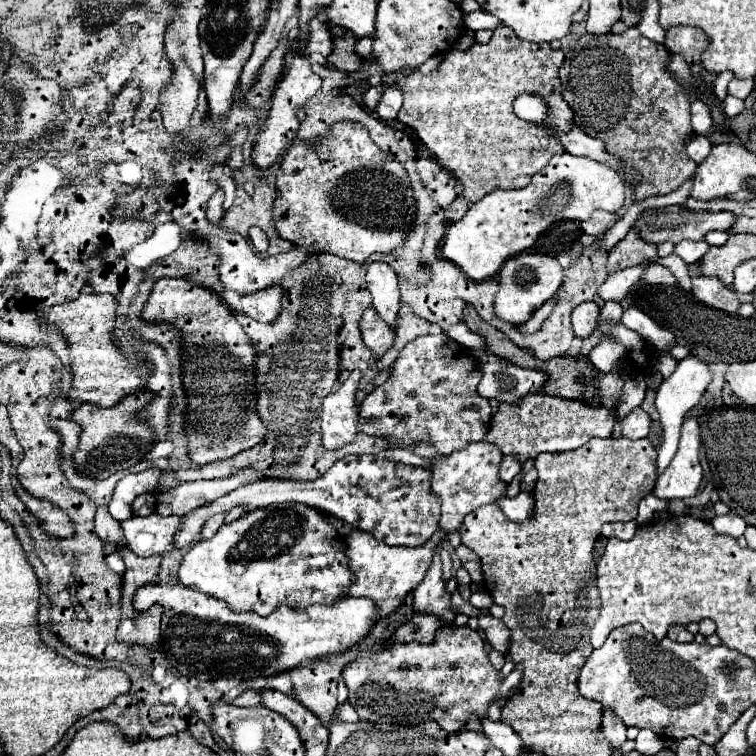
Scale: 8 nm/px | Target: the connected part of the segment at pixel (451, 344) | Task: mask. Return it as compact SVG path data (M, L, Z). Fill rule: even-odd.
M440 332L440 334L424 334L424 336L418 336L418 338L414 338L412 342L408 342L402 350L400 350L400 354L398 354L398 358L396 358L396 362L394 362L394 366L392 366L392 374L390 374L390 378L382 384L382 386L376 386L370 394L366 394L366 398L362 400L362 406L360 406L360 430L364 432L364 434L368 434L368 436L374 436L374 438L396 438L396 440L404 440L404 438L410 438L410 440L414 440L416 444L428 444L428 446L434 446L436 450L438 450L438 454L450 454L452 450L460 450L460 448L464 448L466 444L470 444L470 442L478 442L478 440L482 440L484 436L486 436L486 430L488 430L488 424L490 424L490 404L488 404L488 400L486 398L482 398L482 396L478 396L478 392L476 392L476 386L478 386L478 382L482 380L482 366L480 366L480 362L476 360L476 358L466 358L466 354L468 354L468 350L466 348L462 348L458 342L454 342L448 334L444 334L444 332Z

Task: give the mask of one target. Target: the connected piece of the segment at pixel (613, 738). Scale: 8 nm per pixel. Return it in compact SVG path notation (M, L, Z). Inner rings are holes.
M606 708L602 714L602 726L598 728L598 734L602 734L602 738L608 740L612 748L620 748L626 742L626 726L616 714L612 714L610 708Z

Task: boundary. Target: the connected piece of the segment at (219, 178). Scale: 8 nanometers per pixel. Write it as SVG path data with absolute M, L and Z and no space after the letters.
M224 162L216 164L210 170L210 182L214 182L218 188L222 188L225 194L223 208L224 211L232 206L236 196L236 182L234 182L234 170Z

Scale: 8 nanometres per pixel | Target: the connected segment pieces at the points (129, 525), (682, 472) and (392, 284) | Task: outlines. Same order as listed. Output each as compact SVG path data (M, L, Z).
M150 514L146 518L132 516L120 522L130 550L138 556L164 554L172 550L172 538L180 526L180 518L164 518L160 514Z
M694 418L682 424L678 452L672 458L670 466L658 476L654 494L658 498L688 498L696 496L702 482L700 466L700 428Z
M370 262L366 282L372 294L374 308L378 310L384 322L394 324L400 308L400 290L394 270L386 262Z

